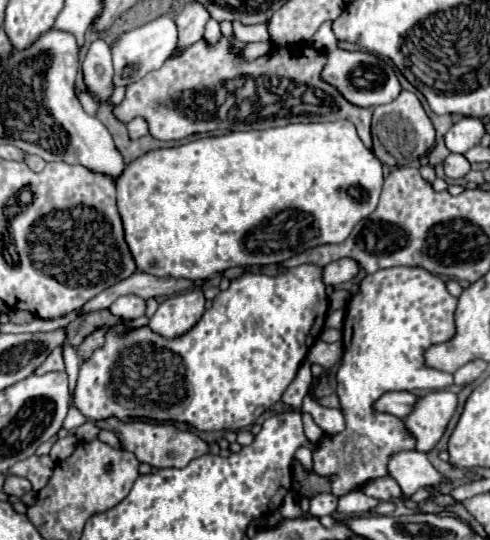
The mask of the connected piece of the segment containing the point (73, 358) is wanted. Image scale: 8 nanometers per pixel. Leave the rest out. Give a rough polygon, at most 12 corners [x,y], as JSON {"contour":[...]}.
{"contour":[[64,346],[66,372],[74,392],[82,360],[72,346]]}

